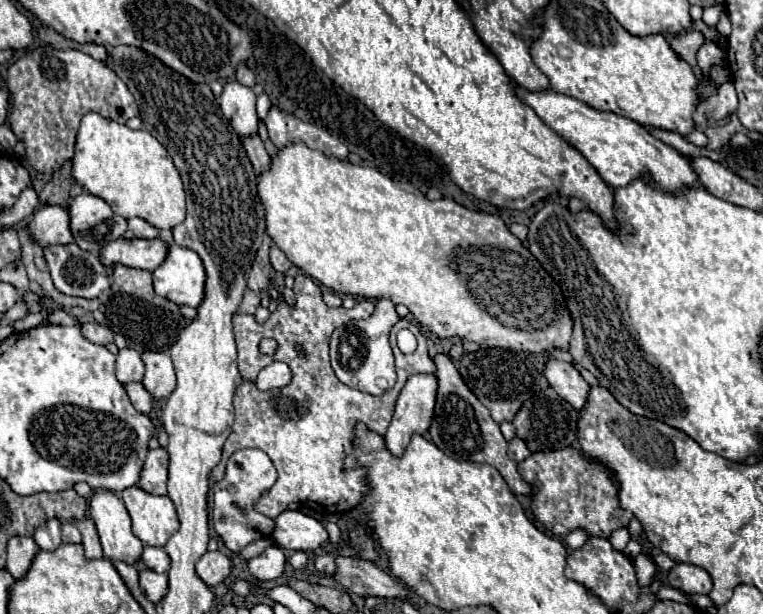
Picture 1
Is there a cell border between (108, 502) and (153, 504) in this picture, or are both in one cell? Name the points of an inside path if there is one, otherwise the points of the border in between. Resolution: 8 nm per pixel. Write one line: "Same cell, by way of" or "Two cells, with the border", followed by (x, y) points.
Two cells, with the border (119, 495), (131, 516), (133, 535), (138, 537), (144, 543), (144, 546)

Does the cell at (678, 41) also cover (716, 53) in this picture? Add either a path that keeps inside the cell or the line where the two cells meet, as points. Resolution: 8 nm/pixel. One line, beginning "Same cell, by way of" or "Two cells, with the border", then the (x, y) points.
Two cells, with the border (708, 40), (697, 51), (696, 54), (697, 67), (703, 72), (704, 76), (708, 77)

